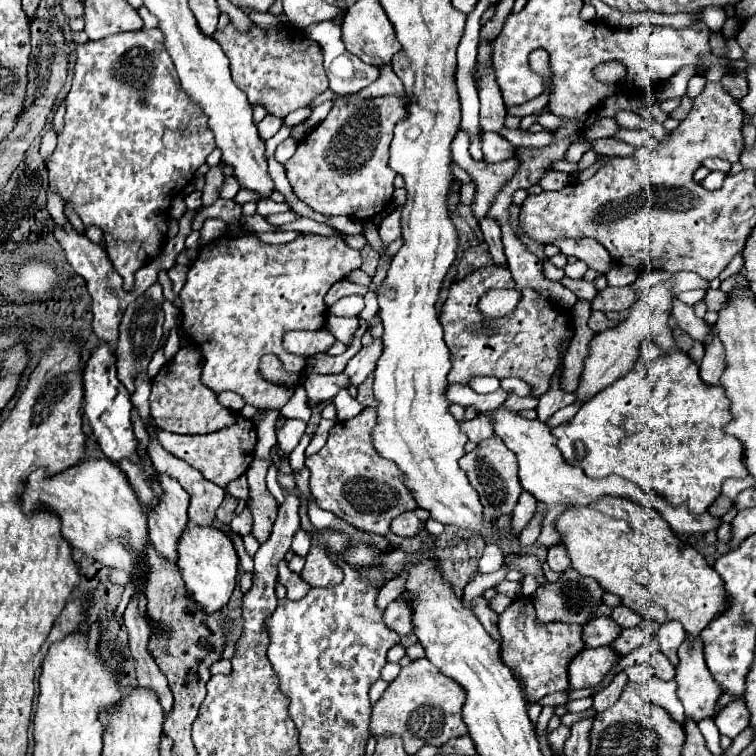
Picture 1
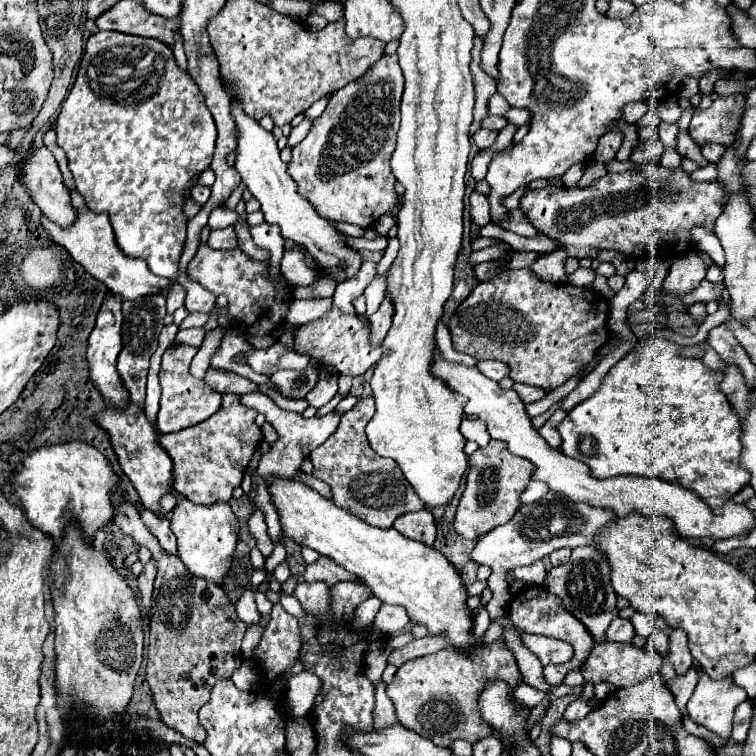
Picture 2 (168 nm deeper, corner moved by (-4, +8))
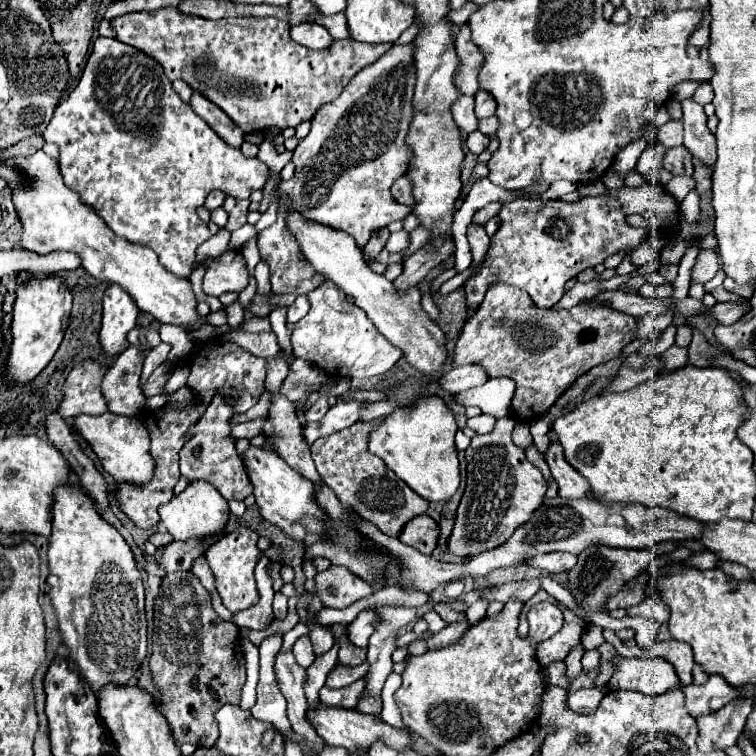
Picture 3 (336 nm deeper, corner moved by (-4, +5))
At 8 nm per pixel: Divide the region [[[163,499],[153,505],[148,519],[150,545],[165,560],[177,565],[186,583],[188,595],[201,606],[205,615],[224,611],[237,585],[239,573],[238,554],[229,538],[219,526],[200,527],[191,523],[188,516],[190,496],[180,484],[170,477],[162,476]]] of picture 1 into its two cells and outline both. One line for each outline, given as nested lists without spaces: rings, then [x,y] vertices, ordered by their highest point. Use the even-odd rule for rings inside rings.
[[[162,476],[162,485],[163,499],[153,505],[151,519],[148,519],[149,540],[165,560],[177,565],[179,540],[190,522],[190,496],[170,477]]]
[[[189,522],[179,540],[177,567],[186,583],[188,595],[201,606],[205,615],[224,611],[238,582],[239,557],[230,539],[219,526],[200,527]]]

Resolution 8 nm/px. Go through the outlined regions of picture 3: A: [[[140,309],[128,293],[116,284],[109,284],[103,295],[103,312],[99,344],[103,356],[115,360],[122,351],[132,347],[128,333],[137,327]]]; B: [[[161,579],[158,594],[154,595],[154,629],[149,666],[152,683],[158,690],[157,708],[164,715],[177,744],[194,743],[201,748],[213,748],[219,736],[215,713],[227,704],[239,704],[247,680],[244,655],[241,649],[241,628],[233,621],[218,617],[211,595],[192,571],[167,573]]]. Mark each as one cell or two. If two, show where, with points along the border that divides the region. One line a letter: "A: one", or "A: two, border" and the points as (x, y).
A: one
B: one

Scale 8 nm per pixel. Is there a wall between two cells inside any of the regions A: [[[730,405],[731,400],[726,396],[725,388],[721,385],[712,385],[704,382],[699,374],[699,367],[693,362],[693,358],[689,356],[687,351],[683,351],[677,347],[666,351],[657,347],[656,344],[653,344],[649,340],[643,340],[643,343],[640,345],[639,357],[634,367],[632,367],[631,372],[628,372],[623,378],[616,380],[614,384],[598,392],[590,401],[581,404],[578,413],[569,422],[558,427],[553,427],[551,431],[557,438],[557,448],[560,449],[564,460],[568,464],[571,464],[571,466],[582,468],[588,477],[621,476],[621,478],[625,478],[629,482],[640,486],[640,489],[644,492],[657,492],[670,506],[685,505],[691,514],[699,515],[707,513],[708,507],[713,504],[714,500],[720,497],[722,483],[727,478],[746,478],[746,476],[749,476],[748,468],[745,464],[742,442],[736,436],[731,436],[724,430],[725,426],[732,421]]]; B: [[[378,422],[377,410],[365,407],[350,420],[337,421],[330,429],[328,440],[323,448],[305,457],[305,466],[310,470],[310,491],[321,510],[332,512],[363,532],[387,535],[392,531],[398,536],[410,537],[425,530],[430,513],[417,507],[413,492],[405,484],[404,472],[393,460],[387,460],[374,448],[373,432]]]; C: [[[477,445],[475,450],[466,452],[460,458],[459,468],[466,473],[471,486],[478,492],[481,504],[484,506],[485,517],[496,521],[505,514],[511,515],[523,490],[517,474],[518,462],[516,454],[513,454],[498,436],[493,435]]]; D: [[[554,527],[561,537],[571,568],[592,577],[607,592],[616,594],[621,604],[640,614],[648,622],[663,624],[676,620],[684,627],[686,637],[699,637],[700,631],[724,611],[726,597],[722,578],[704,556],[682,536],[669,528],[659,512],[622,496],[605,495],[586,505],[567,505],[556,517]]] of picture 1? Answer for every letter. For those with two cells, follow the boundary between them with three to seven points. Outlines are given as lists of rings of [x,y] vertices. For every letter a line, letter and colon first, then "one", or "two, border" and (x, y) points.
A: one
B: two, border (417, 507), (401, 511), (389, 524), (391, 530)
C: one
D: one

